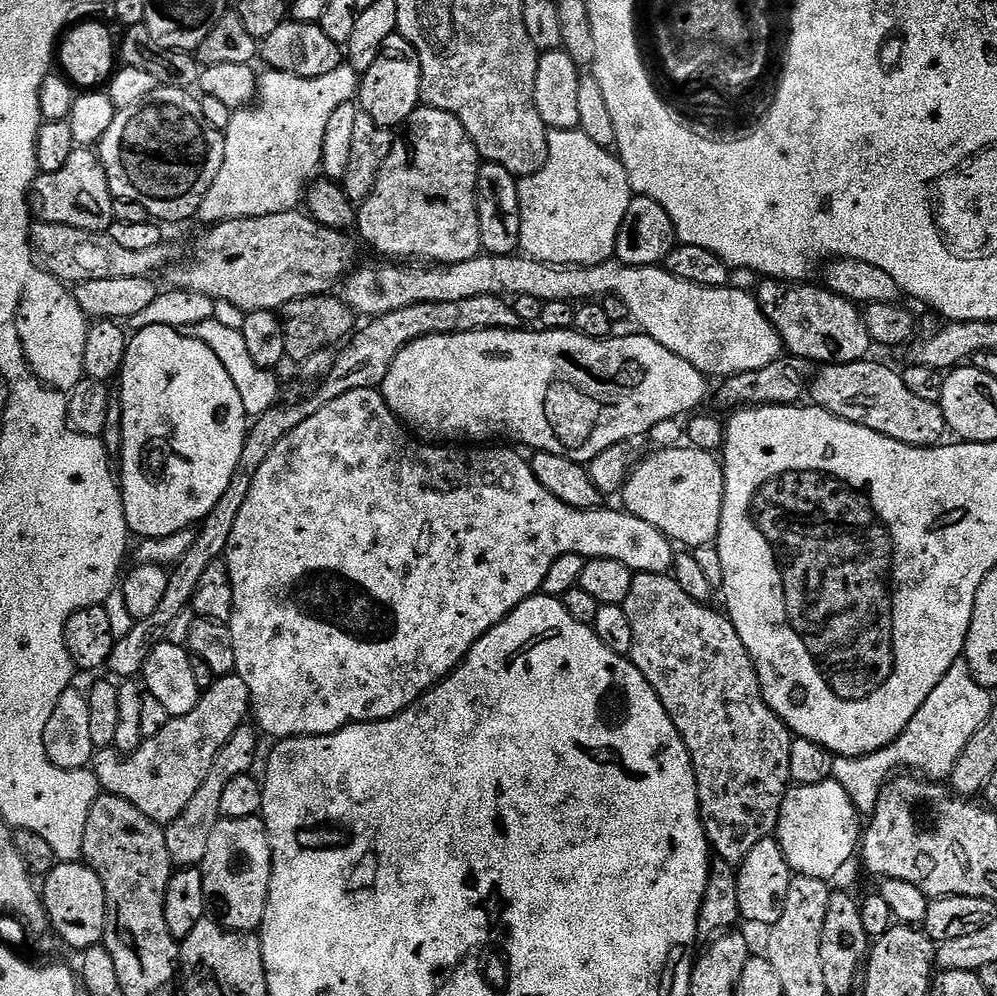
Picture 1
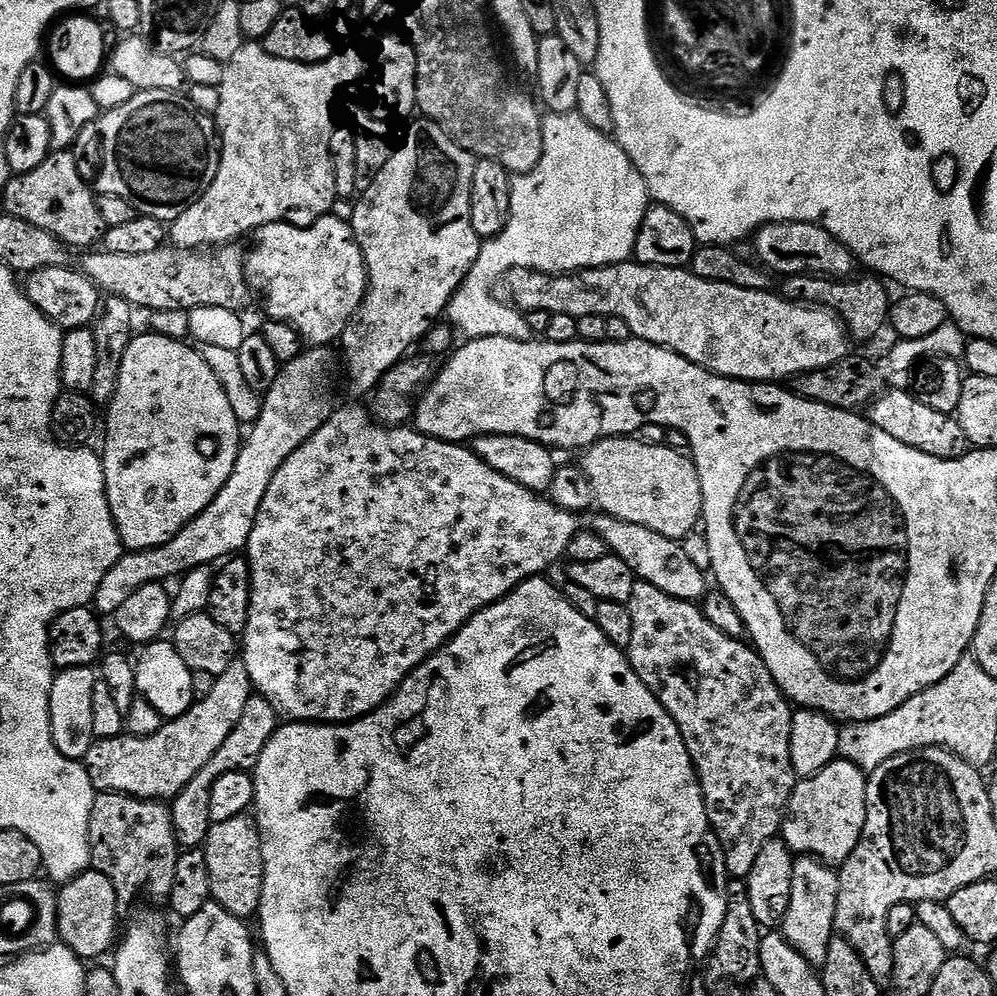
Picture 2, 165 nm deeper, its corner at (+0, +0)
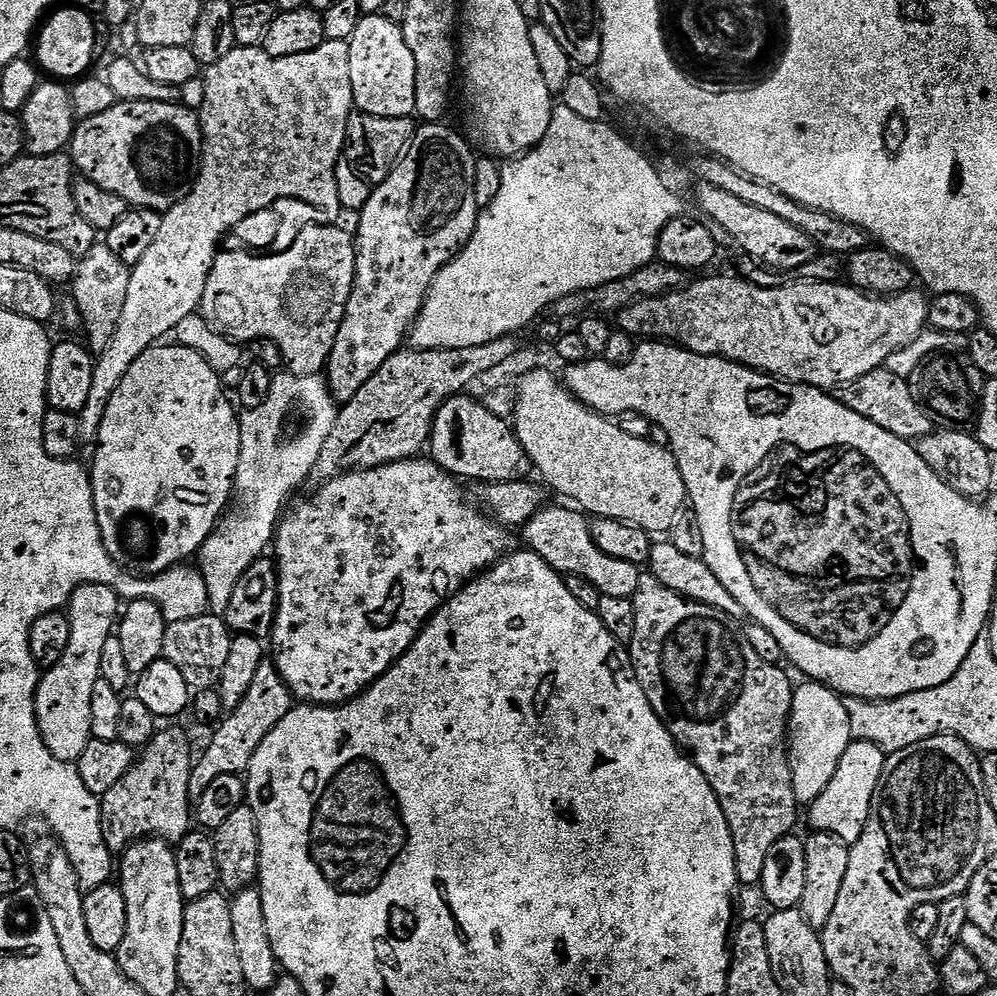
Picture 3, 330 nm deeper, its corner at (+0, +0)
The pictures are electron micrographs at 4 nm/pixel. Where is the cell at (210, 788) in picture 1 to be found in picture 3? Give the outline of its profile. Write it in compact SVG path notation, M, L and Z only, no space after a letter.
M264 659L250 682L250 690L246 690L246 698L242 698L242 702L238 702L238 706L231 709L224 719L215 725L213 732L216 733L213 734L212 741L205 746L204 753L201 756L199 753L198 759L193 763L192 773L190 774L190 794L193 801L200 800L202 794L206 794L206 789L217 778L222 778L222 774L238 776L247 773L250 762L254 758L254 750L258 750L258 746L262 746L262 738L266 738L266 734L270 734L270 730L274 730L274 726L278 726L278 722L282 722L282 718L286 718L286 714L290 714L293 706L294 697L292 691L288 688L282 674L271 659Z

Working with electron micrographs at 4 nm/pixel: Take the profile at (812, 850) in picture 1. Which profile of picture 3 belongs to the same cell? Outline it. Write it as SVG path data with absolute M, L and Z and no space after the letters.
M853 740L846 754L842 754L842 762L838 762L838 770L834 770L834 778L830 778L830 786L826 786L807 809L808 820L813 824L811 827L817 832L829 832L849 846L856 844L870 818L872 799L885 759L886 753L874 746L874 742Z

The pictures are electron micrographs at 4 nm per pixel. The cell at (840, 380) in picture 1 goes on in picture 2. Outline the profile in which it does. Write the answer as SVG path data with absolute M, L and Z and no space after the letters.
M900 388L885 390L872 401L866 412L878 430L886 430L890 438L898 438L906 446L914 450L922 450L922 454L930 454L934 458L946 458L969 451L970 445L962 426L955 415L947 416L942 410L934 410L931 406L922 406L918 398L912 396L911 391Z

